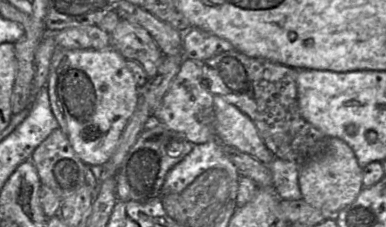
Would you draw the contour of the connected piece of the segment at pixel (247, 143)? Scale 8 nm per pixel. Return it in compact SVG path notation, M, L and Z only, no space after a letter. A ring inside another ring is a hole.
M214 95L213 104L216 139L269 165L274 156L265 146L253 121L219 95Z

